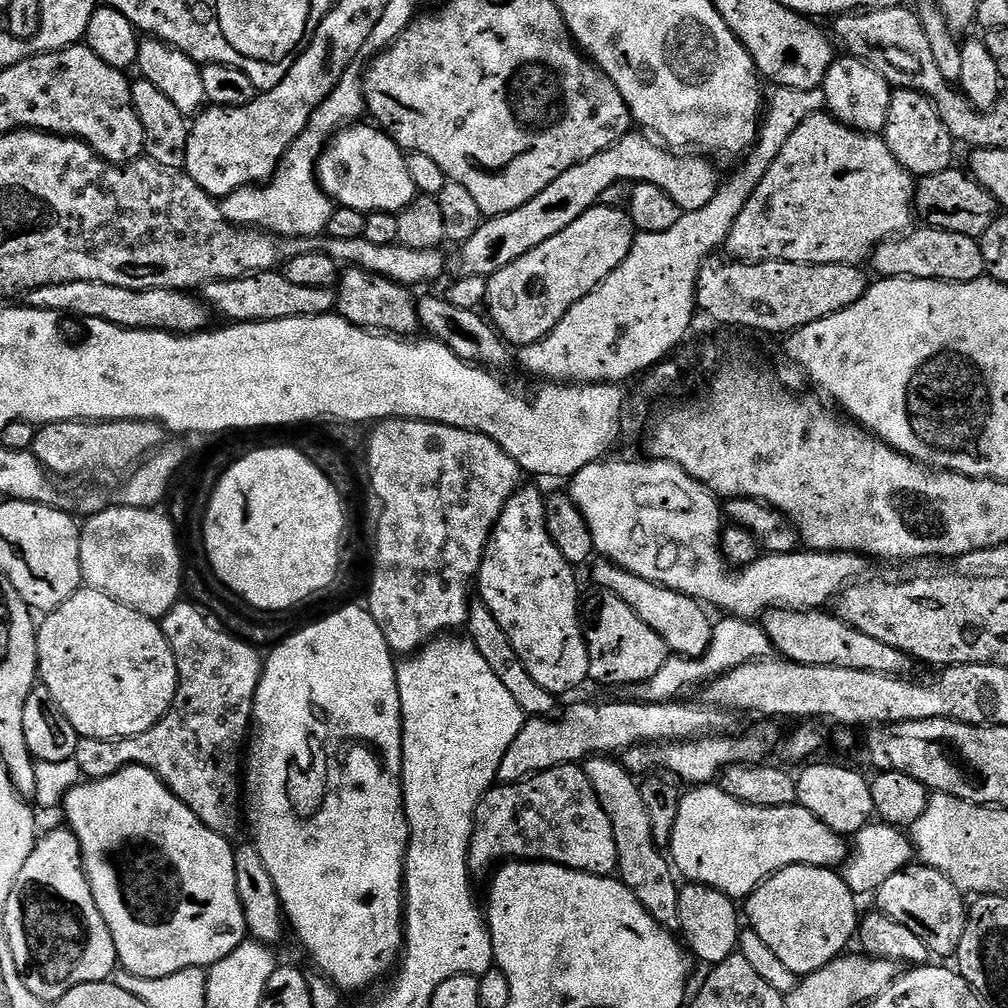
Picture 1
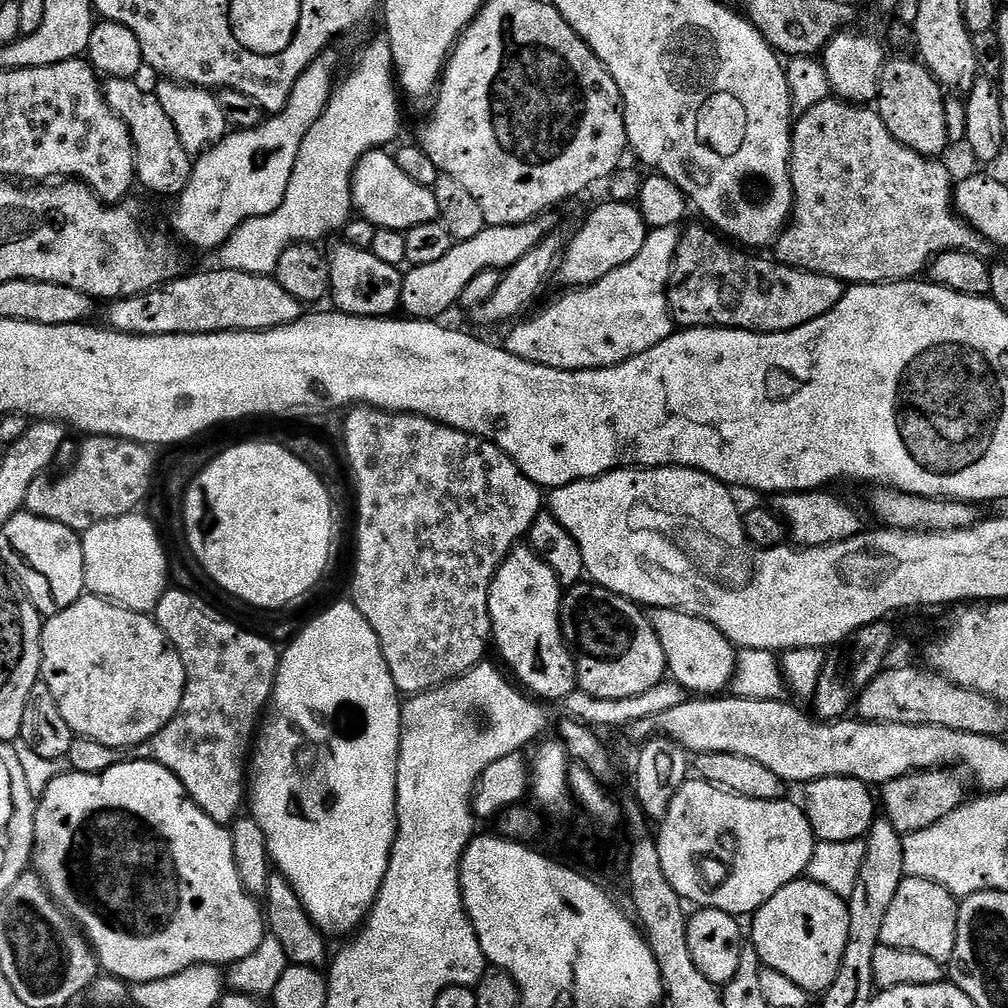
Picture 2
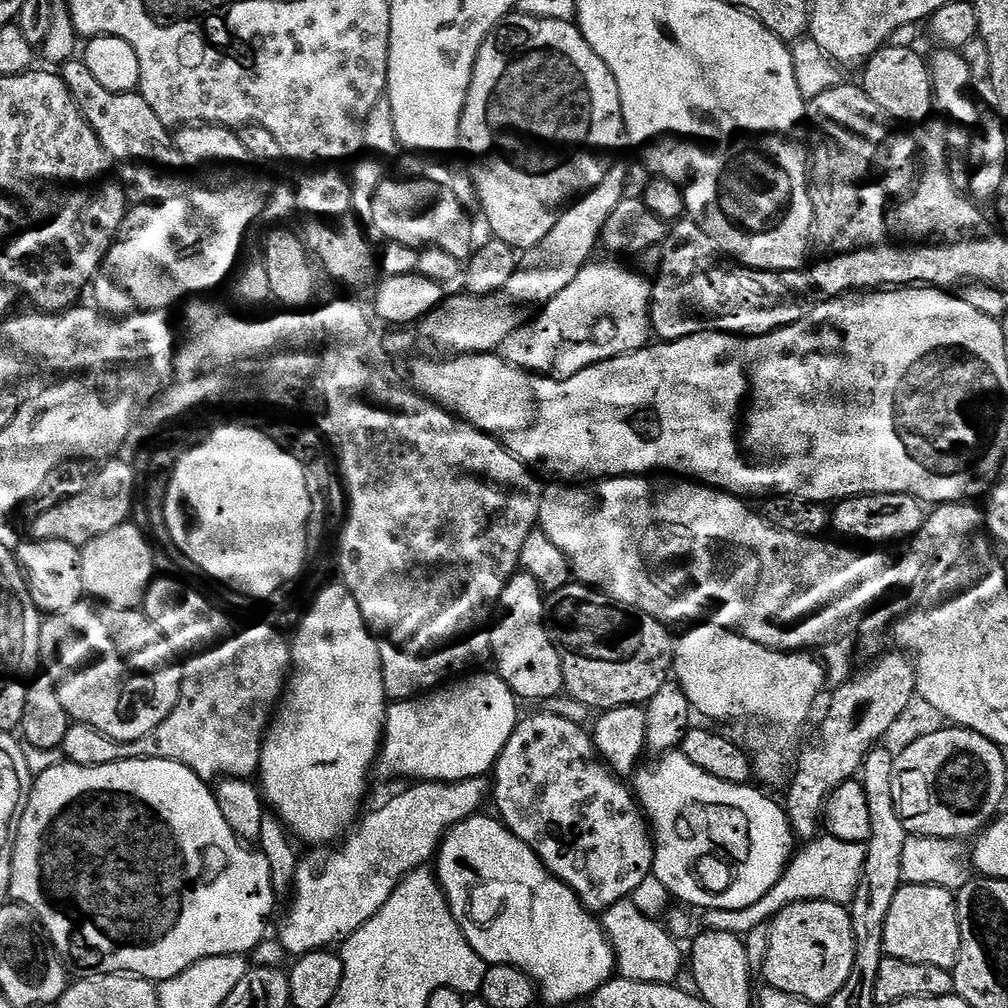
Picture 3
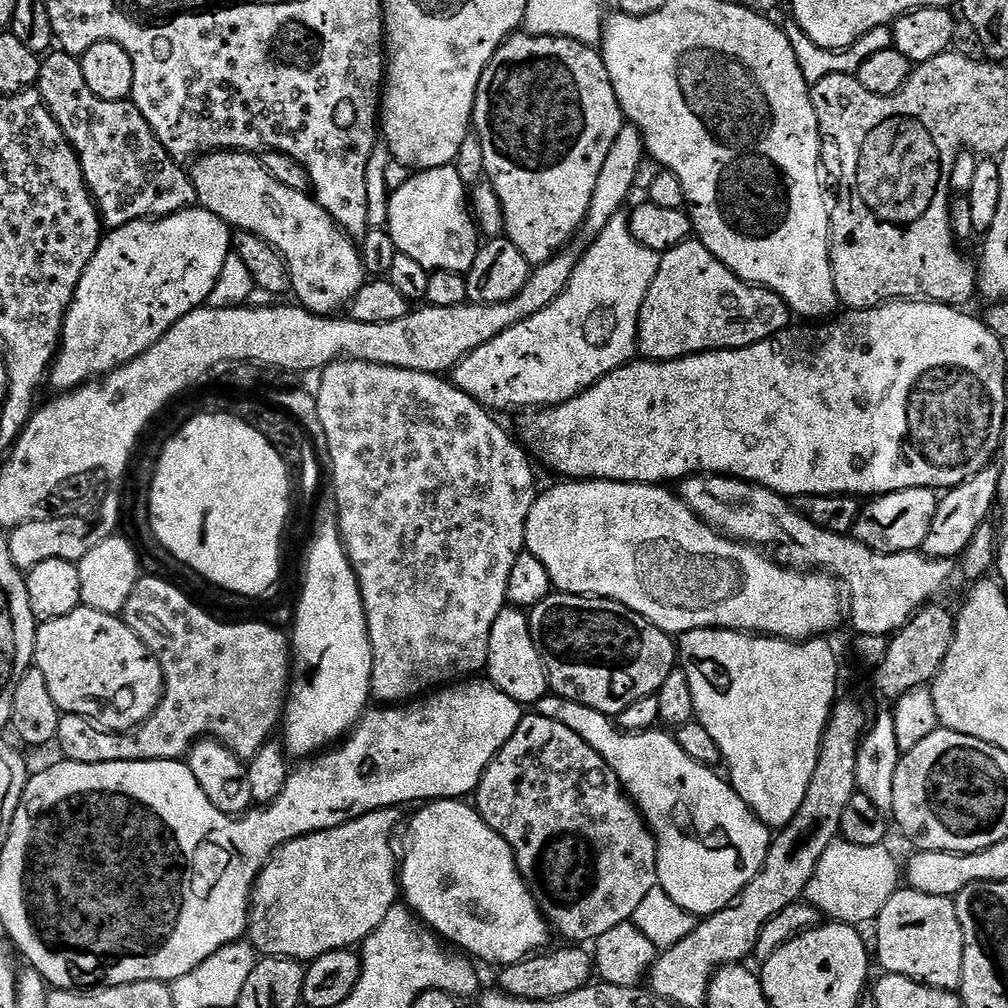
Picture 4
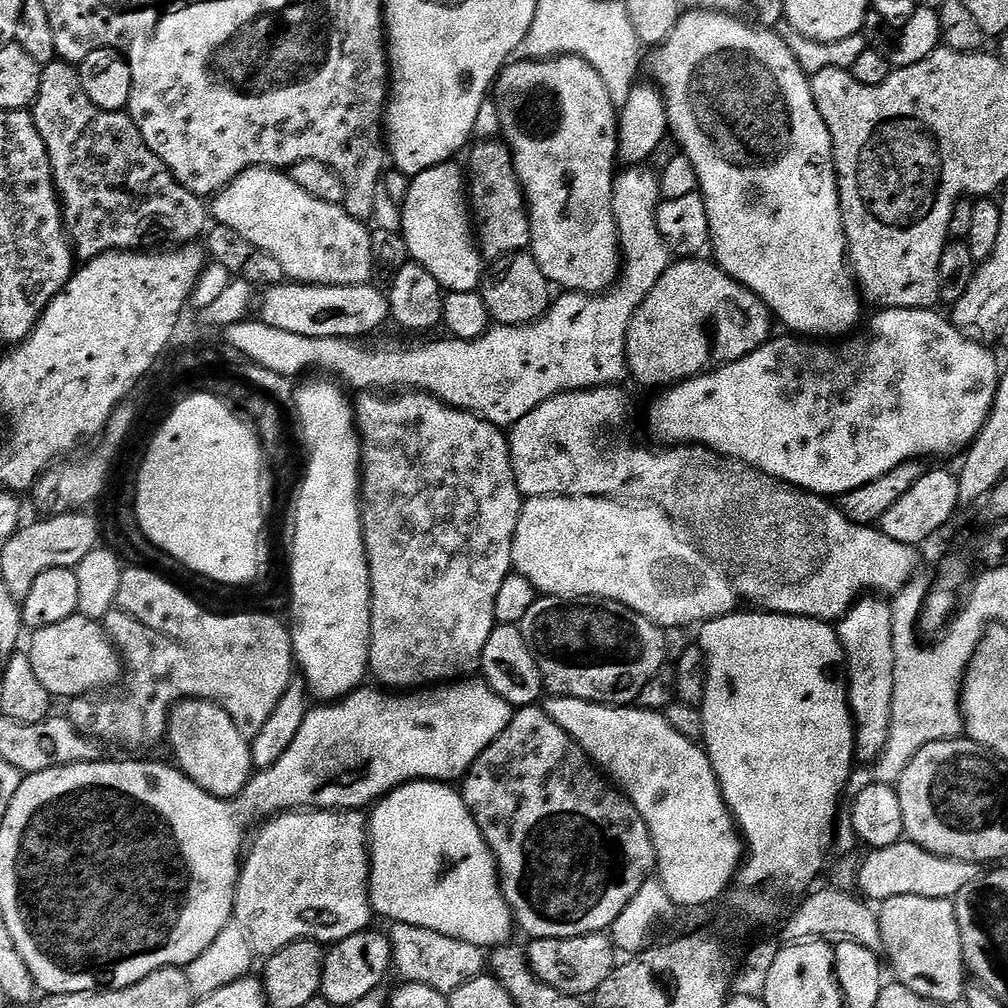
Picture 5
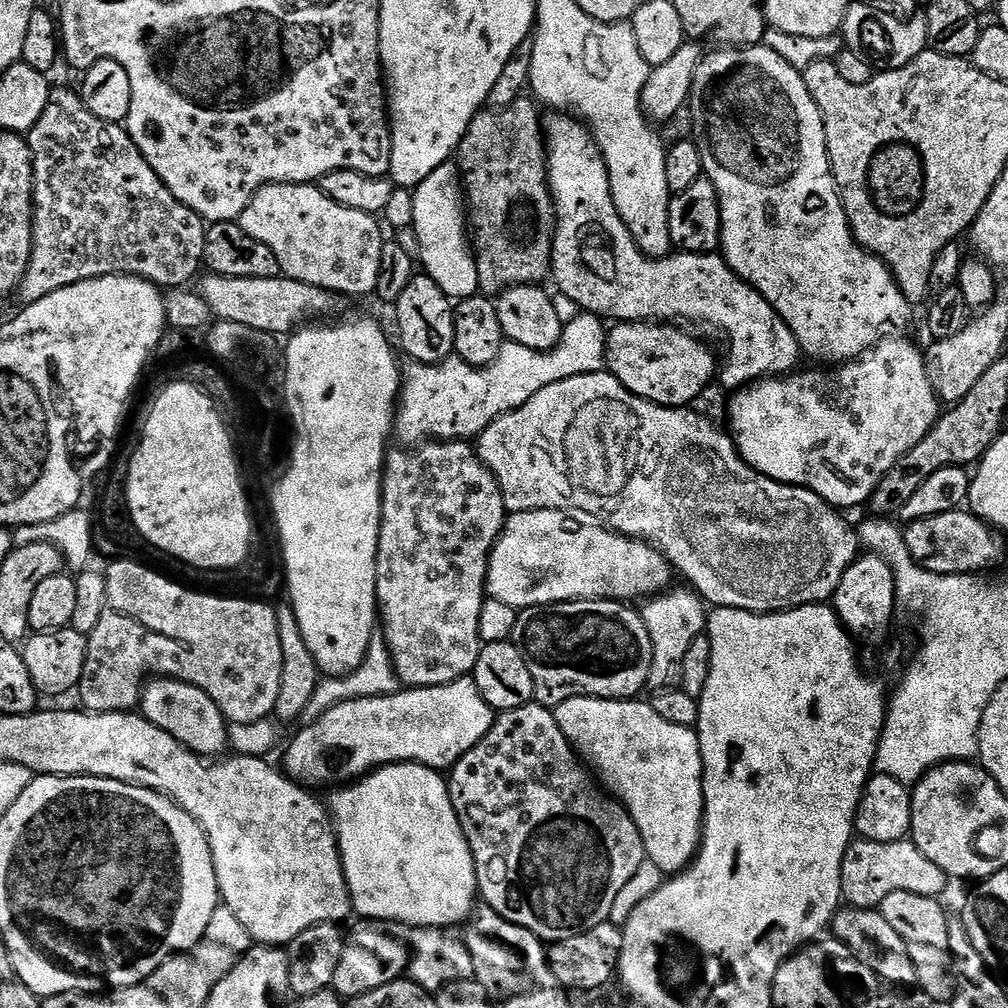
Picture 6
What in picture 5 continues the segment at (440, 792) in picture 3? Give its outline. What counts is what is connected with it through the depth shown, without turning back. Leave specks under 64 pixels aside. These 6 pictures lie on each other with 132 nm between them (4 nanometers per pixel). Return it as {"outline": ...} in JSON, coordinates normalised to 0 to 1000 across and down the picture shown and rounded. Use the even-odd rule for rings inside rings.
{"outline":[[[291,804],[288,806],[277,807],[261,818],[263,820],[255,827],[249,830],[248,840],[240,853],[238,870],[234,876],[234,894],[230,900],[232,906],[232,915],[244,927],[248,935],[250,943],[255,949],[265,950],[272,947],[276,942],[288,938],[297,933],[313,933],[316,937],[328,938],[334,937],[336,933],[347,931],[356,925],[366,924],[368,913],[371,913],[369,903],[369,892],[365,886],[365,867],[367,864],[367,842],[365,839],[366,823],[363,820],[363,813],[356,805],[346,804],[343,806],[318,806],[316,804]]]}

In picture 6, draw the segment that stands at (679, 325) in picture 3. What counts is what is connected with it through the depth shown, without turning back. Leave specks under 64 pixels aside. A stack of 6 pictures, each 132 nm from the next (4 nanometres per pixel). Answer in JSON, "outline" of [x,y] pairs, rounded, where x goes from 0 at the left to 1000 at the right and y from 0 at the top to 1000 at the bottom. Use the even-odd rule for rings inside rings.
{"outline":[[[611,319],[603,330],[602,368],[633,395],[662,405],[682,405],[712,373],[710,353],[690,333],[663,319]]]}

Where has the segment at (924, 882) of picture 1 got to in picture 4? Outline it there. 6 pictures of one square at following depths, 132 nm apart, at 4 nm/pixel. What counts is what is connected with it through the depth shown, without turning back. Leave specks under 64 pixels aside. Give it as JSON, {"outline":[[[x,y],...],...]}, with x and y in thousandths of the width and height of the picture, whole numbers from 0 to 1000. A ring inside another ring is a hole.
{"outline":[[[900,879],[894,880],[883,891],[883,895],[879,895],[879,899],[875,899],[873,908],[867,914],[867,922],[869,921],[869,940],[867,937],[867,948],[873,951],[874,961],[877,964],[886,964],[887,966],[895,966],[899,970],[907,970],[907,974],[915,974],[919,978],[927,978],[935,982],[949,983],[954,974],[954,950],[956,949],[956,932],[954,931],[954,919],[950,915],[950,903],[948,902],[948,894],[943,889],[932,889],[931,887],[915,887],[911,883]]]}

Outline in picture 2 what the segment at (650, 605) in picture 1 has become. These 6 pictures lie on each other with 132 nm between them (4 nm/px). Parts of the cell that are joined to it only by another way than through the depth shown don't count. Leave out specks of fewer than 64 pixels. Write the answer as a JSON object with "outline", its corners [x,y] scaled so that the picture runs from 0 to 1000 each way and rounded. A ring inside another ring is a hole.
{"outline":[[[648,603],[645,607],[645,614],[653,629],[653,637],[657,637],[657,645],[661,649],[666,674],[675,679],[677,683],[687,688],[714,688],[725,680],[732,662],[732,647],[708,620],[691,611],[671,607],[668,603]]]}

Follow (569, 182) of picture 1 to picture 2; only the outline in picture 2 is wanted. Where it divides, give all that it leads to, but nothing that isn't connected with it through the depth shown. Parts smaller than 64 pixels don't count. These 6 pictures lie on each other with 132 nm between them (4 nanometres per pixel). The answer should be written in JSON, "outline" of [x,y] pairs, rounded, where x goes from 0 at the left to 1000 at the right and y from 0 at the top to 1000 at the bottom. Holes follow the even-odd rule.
{"outline":[[[541,212],[524,219],[523,222],[507,222],[506,224],[481,224],[478,232],[471,236],[462,236],[449,241],[448,246],[439,256],[432,260],[423,260],[423,264],[409,264],[400,271],[401,283],[397,301],[400,309],[411,317],[438,316],[439,310],[444,310],[455,303],[458,288],[462,288],[462,280],[468,279],[470,272],[478,272],[478,268],[509,266],[529,246],[538,241],[541,234],[551,231],[552,218],[548,212]]]}

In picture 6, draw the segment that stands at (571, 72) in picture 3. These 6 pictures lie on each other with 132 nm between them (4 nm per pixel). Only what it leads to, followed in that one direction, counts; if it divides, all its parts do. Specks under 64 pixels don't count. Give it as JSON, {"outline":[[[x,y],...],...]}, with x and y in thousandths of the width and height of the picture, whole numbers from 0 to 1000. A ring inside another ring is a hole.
{"outline":[[[549,110],[544,115],[539,116],[540,124],[540,142],[542,144],[542,154],[544,156],[544,184],[548,189],[548,199],[552,201],[552,231],[550,232],[550,244],[548,245],[548,268],[547,277],[552,277],[552,286],[558,292],[562,292],[562,296],[569,296],[569,300],[580,311],[588,310],[591,313],[600,313],[603,319],[679,319],[675,317],[688,317],[690,321],[699,321],[702,325],[711,325],[714,329],[719,329],[726,336],[726,354],[722,358],[717,358],[716,364],[712,369],[713,380],[718,380],[722,387],[733,387],[742,384],[743,381],[749,381],[751,377],[762,374],[776,373],[791,368],[793,357],[796,357],[794,348],[794,337],[784,327],[784,323],[780,323],[780,319],[772,312],[772,308],[768,308],[768,304],[764,300],[760,300],[760,296],[756,296],[756,292],[752,292],[752,288],[748,284],[744,284],[732,271],[722,263],[717,253],[703,252],[700,250],[676,250],[668,249],[666,252],[656,254],[640,254],[639,249],[631,243],[629,236],[625,232],[625,228],[621,224],[621,220],[617,220],[617,216],[613,212],[613,208],[609,204],[609,196],[605,192],[605,177],[601,169],[601,161],[597,157],[595,147],[591,144],[591,138],[587,136],[587,130],[580,125],[578,119],[566,114],[561,113],[559,110]]]}

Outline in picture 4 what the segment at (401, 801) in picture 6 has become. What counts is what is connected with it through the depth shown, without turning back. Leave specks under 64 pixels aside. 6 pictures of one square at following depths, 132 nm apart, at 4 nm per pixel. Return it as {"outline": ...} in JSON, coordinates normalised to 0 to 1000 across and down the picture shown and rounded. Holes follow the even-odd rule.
{"outline":[[[459,793],[431,794],[413,804],[413,811],[405,821],[405,842],[401,849],[399,845],[399,856],[395,861],[399,889],[405,892],[402,893],[404,900],[434,929],[444,935],[449,933],[453,941],[473,953],[499,958],[535,945],[543,938],[540,936],[544,933],[546,918],[536,906],[528,890],[528,882],[518,871],[512,858],[512,848],[502,831],[491,825],[471,801]]]}

